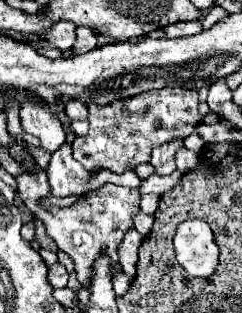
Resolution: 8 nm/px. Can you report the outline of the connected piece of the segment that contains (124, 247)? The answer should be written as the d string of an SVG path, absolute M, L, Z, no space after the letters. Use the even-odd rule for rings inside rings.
M129 229L129 233L125 233L121 245L119 245L119 263L123 267L123 271L129 275L129 277L135 277L135 265L137 265L137 249L141 245L143 237L139 235L137 229Z

